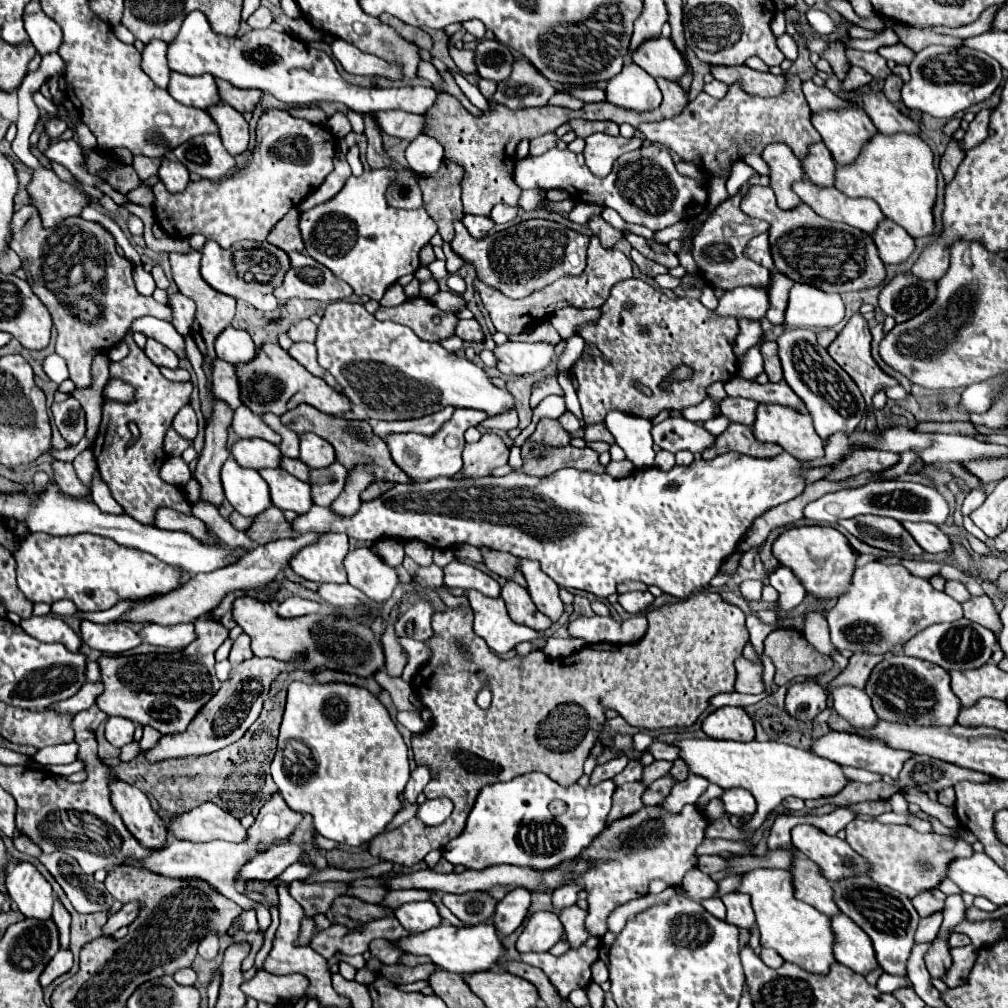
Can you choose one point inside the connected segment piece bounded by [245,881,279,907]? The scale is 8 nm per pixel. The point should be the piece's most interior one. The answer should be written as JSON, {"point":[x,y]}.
{"point":[266,888]}

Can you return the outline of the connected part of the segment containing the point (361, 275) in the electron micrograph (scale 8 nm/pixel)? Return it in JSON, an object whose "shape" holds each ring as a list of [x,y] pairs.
{"shape":[[[393,167],[369,169],[361,177],[349,177],[335,197],[303,211],[299,217],[307,253],[349,283],[355,295],[369,295],[377,301],[399,277],[417,271],[419,249],[437,233],[437,223],[425,213],[423,205],[413,211],[387,205],[385,193],[395,177]]]}

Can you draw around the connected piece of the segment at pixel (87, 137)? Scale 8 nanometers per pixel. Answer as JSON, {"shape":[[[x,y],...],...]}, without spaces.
{"shape":[[[81,122],[77,124],[75,130],[76,134],[79,137],[80,145],[82,146],[83,149],[96,148],[97,146],[96,138],[84,123]]]}

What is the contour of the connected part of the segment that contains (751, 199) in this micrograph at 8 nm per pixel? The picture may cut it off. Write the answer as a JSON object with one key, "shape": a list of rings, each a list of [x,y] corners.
{"shape":[[[755,185],[741,201],[741,211],[769,221],[769,245],[775,269],[797,283],[809,283],[825,293],[847,293],[879,287],[887,279],[885,263],[877,253],[873,237],[861,229],[827,221],[809,209],[809,205],[783,211],[777,207],[773,189],[761,185]]]}

